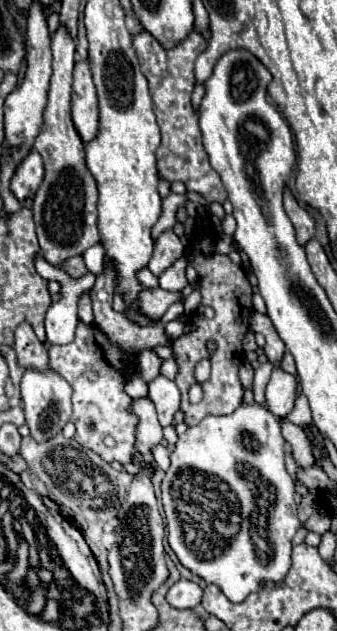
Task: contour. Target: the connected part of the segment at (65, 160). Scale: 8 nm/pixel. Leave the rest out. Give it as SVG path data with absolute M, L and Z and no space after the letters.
M63 24L51 38L53 74L49 82L49 98L43 112L43 128L35 140L35 150L45 164L45 178L33 198L33 216L43 258L59 266L65 258L83 254L99 242L97 232L97 184L85 164L85 144L71 120L71 80L75 66L75 40Z

